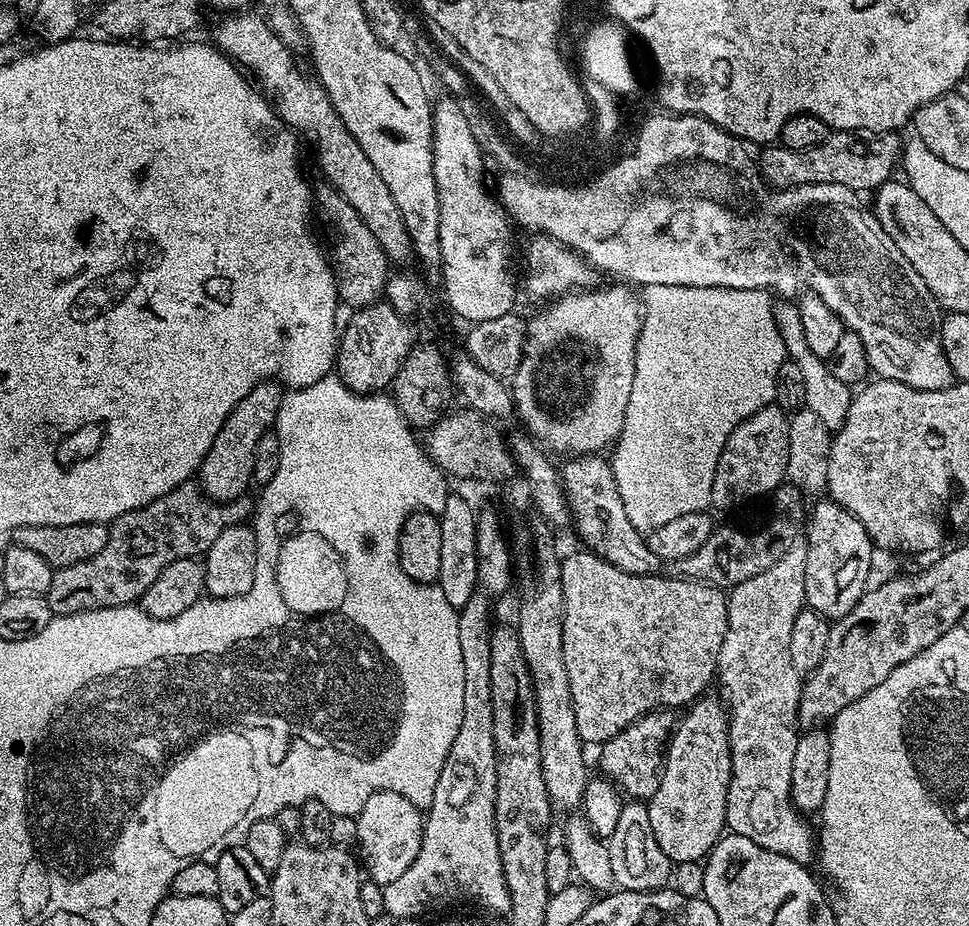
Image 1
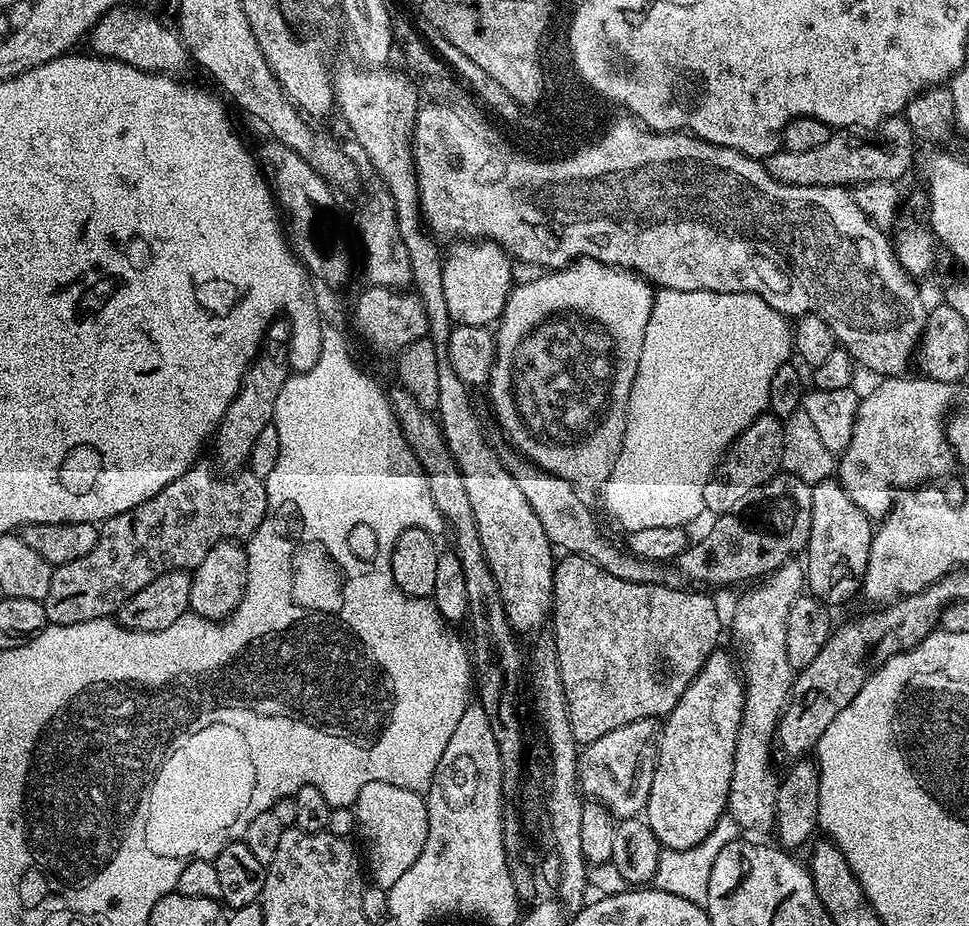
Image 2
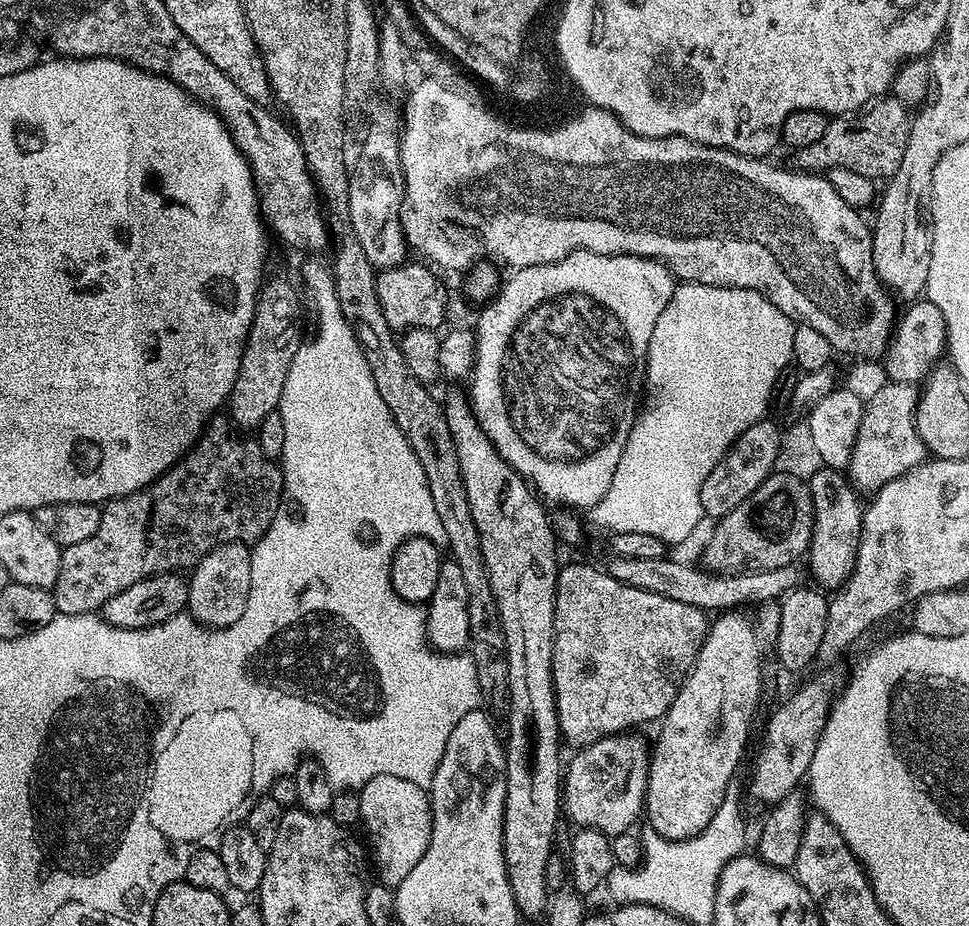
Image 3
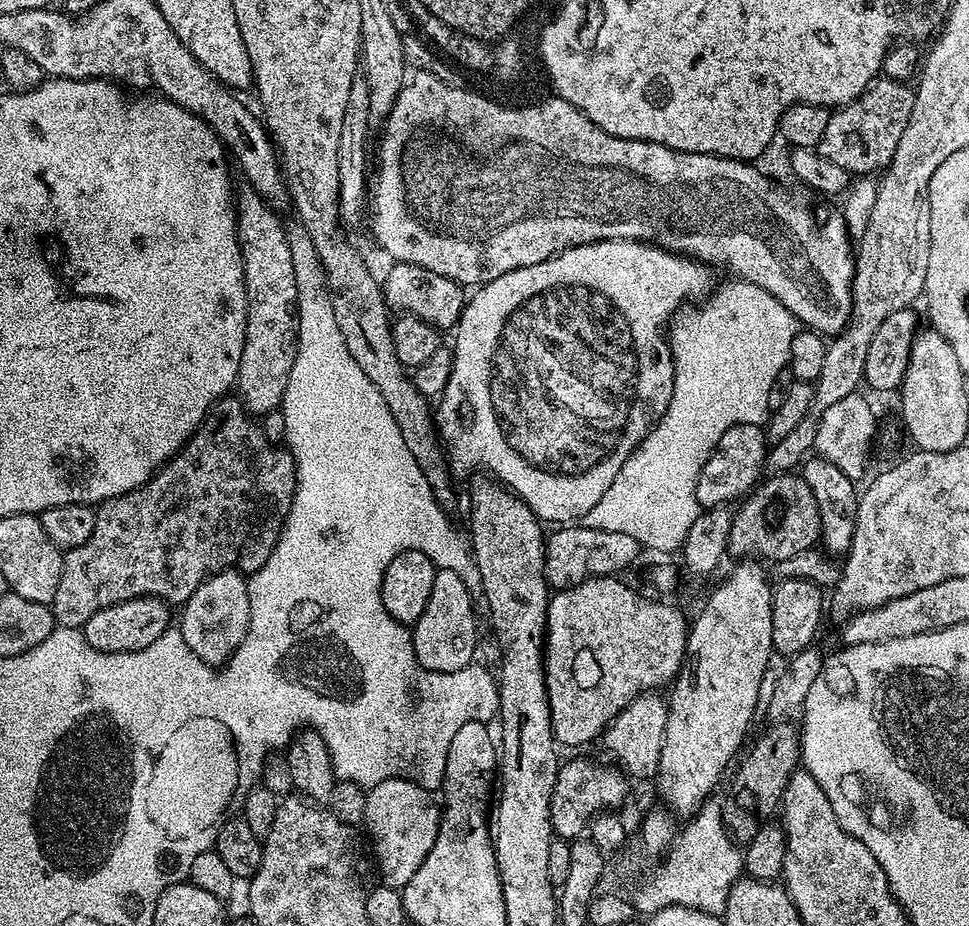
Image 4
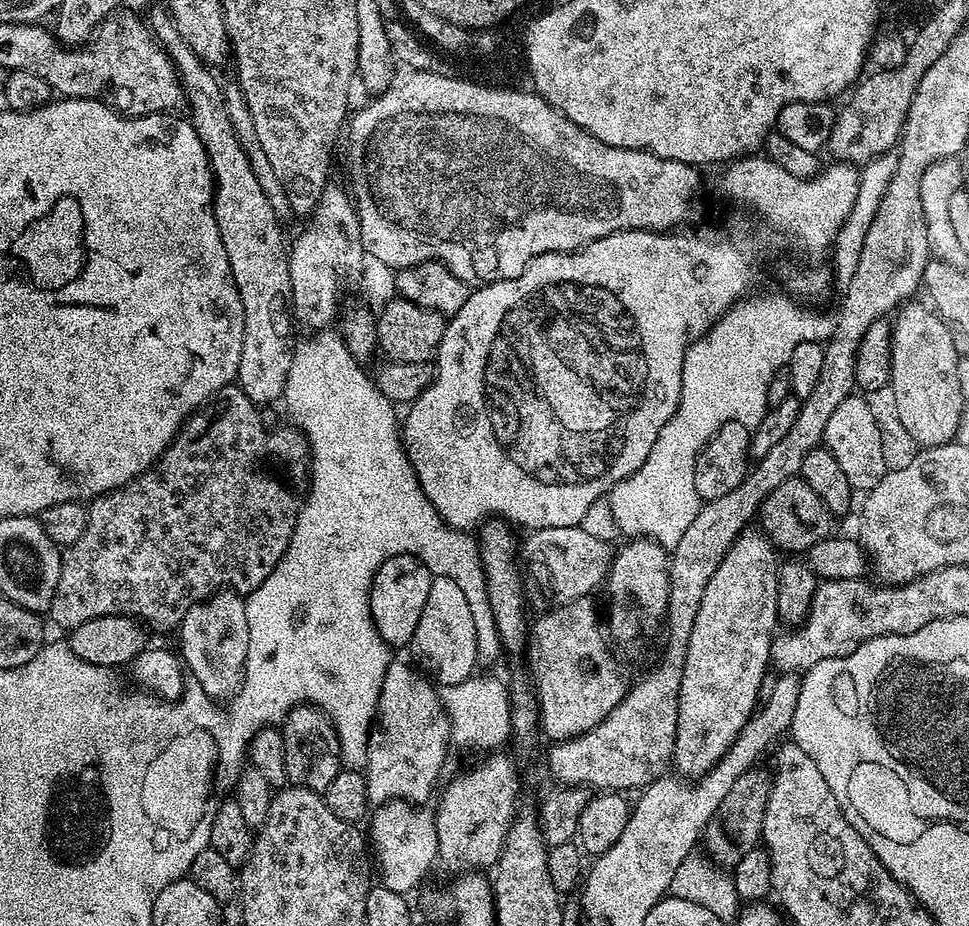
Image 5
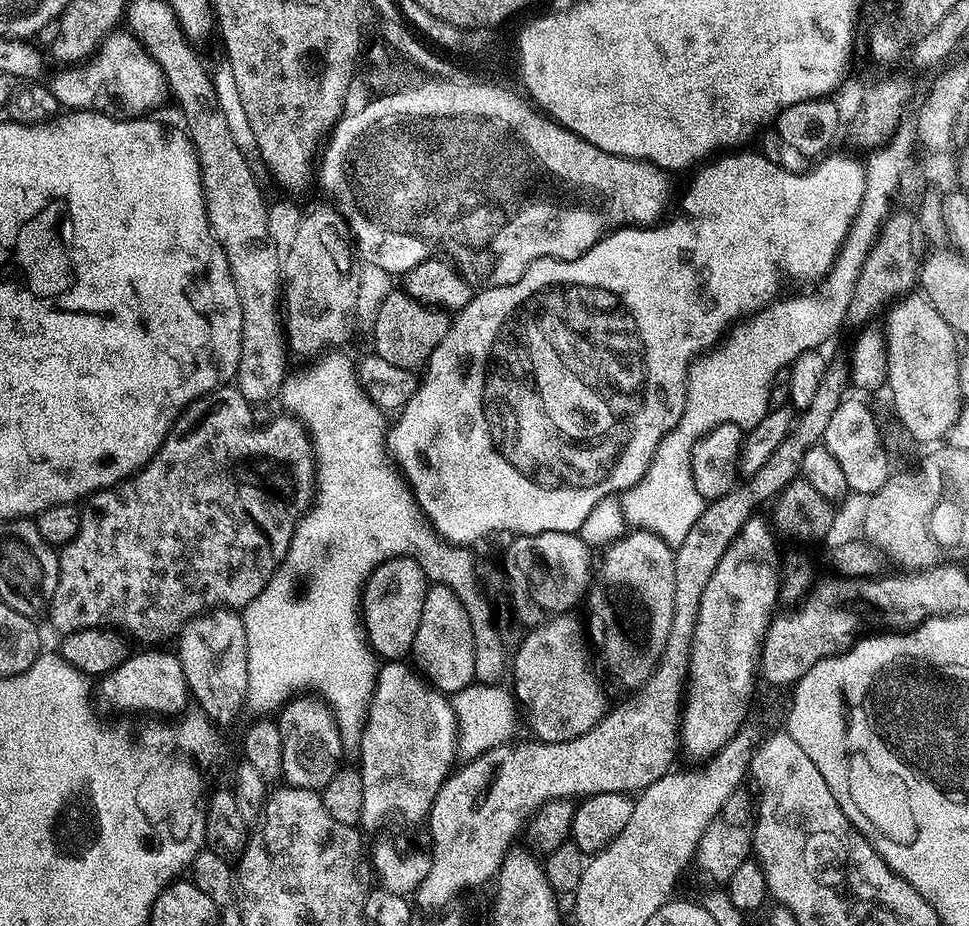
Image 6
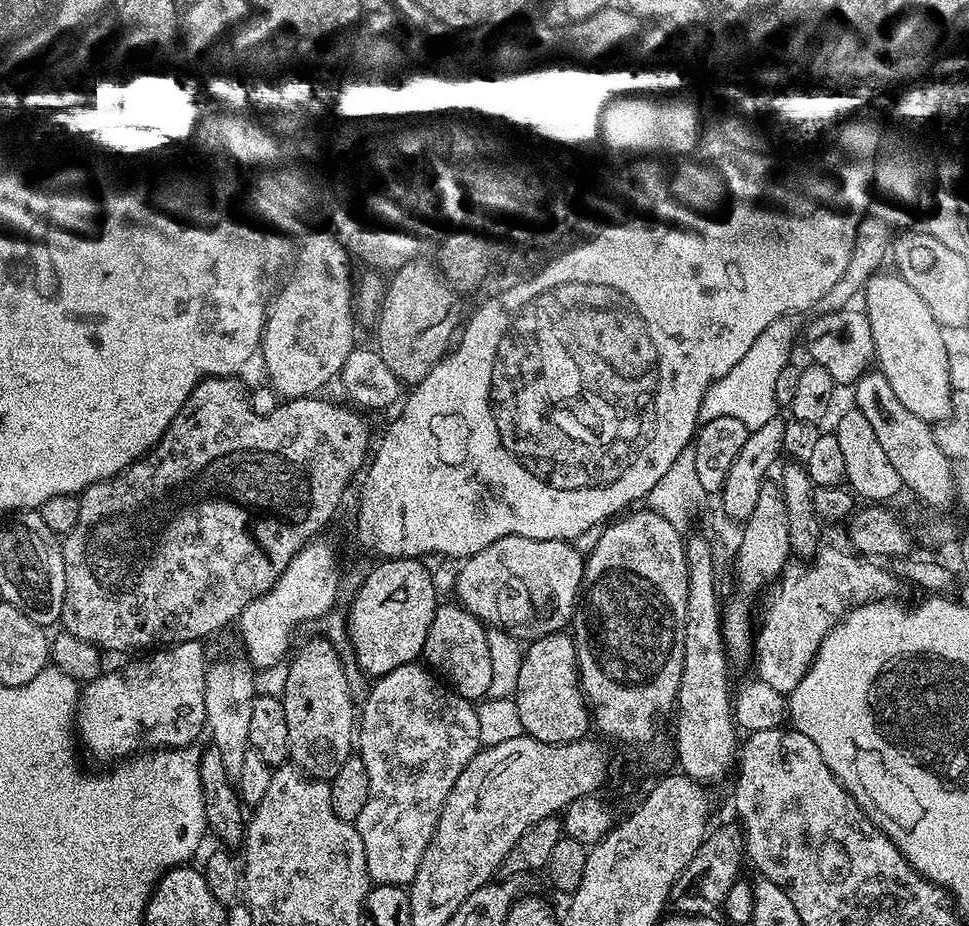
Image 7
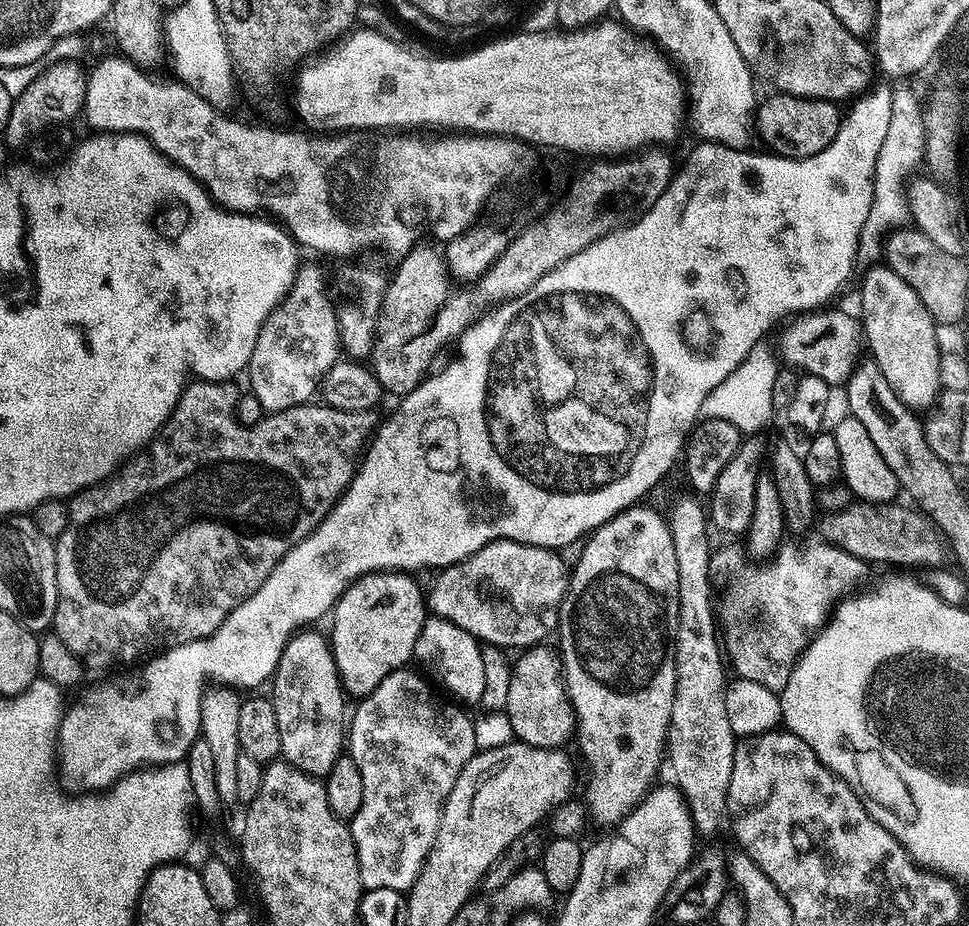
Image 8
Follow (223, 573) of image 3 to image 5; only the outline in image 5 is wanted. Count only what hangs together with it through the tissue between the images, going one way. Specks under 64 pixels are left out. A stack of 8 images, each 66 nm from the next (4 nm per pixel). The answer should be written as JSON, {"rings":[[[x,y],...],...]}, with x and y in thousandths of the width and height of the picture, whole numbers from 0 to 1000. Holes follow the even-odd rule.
{"rings":[[[238,637],[220,639],[214,648],[198,653],[192,667],[188,667],[184,686],[184,704],[189,720],[202,733],[199,735],[220,756],[238,757],[252,735],[254,702],[258,698],[255,651]]]}

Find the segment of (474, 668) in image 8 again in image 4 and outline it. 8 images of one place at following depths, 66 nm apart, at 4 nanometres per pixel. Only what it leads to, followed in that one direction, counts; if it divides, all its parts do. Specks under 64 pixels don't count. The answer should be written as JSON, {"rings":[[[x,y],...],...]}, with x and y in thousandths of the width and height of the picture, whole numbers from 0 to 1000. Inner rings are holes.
{"rings":[[[459,613],[451,617],[444,650],[436,659],[429,673],[424,675],[425,701],[430,718],[439,726],[469,726],[488,716],[491,704],[491,661],[487,658],[489,640],[469,620]]]}

